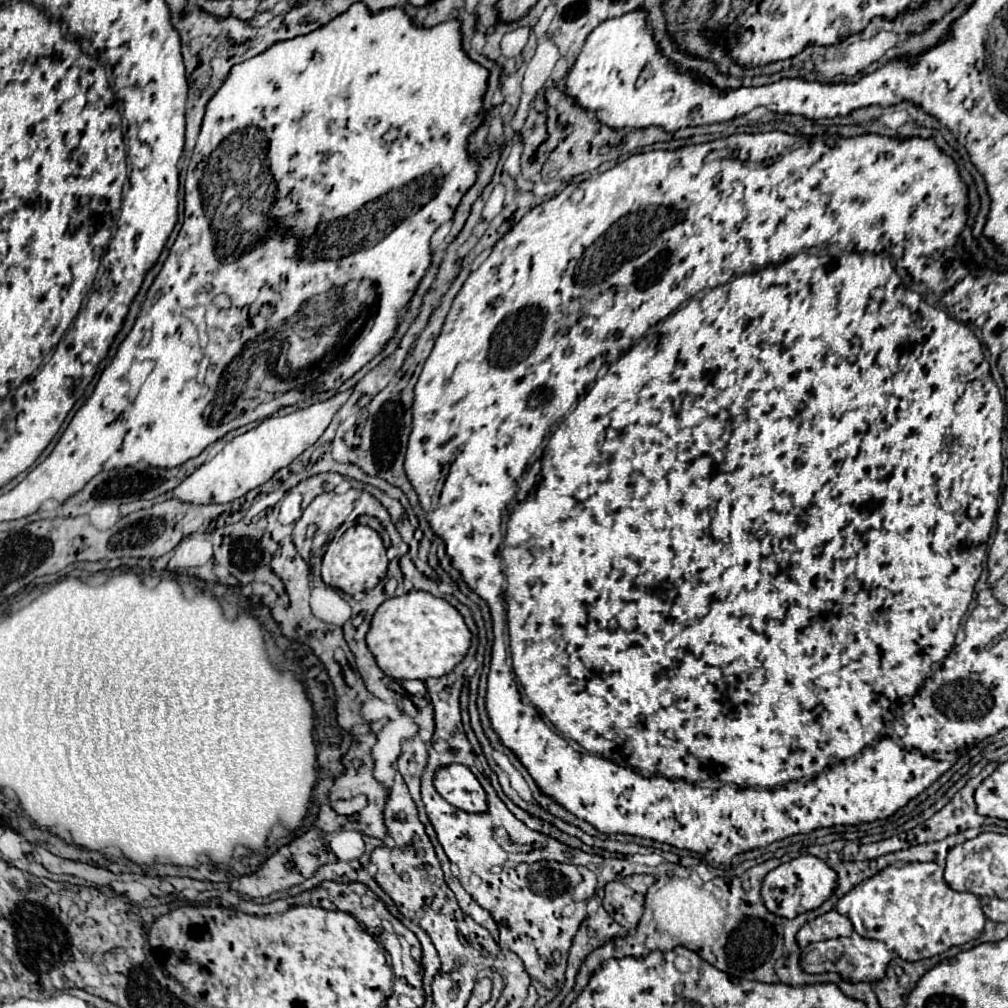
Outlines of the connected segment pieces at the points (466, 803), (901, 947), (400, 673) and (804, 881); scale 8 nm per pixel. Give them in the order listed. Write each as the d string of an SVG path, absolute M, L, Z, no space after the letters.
M449 765L435 775L435 787L443 799L467 813L487 811L487 793L465 765Z
M893 863L871 879L853 887L843 895L835 907L841 915L849 917L855 931L865 939L877 939L895 951L905 961L921 961L947 951L949 947L963 945L979 937L985 927L985 915L979 897L973 893L957 893L943 879L943 867L937 863Z
M409 591L401 597L387 599L375 613L367 633L367 647L377 659L377 665L391 679L429 679L449 673L471 647L471 631L463 615L445 599L427 591Z
M801 855L791 859L789 863L781 863L771 873L767 873L767 877L763 879L761 897L767 909L771 909L771 913L785 919L795 919L799 913L805 913L823 905L823 901L831 897L835 885L837 885L837 873L825 861L813 855Z

